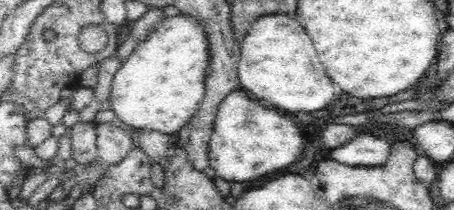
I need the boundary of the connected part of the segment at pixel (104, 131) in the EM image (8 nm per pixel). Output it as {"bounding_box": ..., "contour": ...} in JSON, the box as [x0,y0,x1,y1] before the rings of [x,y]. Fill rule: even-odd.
{"bounding_box":[94,122,133,165],"contour":[[[94,122],[94,126],[97,157],[110,165],[118,164],[133,147],[130,133],[106,122]]]}

